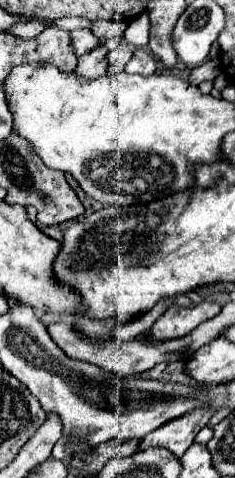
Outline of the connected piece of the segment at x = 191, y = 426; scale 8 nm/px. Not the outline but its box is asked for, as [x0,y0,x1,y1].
[140,407,214,457]

